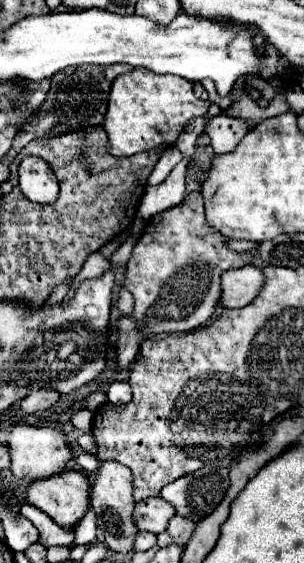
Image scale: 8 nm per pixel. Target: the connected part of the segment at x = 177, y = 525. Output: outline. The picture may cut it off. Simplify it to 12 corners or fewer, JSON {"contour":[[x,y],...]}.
{"contour":[[184,516],[172,518],[168,534],[174,542],[186,544],[196,522]]}

